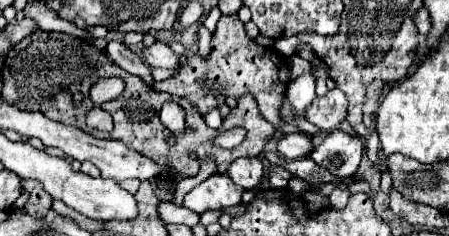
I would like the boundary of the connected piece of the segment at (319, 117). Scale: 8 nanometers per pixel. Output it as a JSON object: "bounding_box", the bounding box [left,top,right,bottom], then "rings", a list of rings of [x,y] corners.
{"bounding_box":[305,89,347,133],"rings":[[[333,89],[325,97],[315,97],[313,103],[305,109],[305,119],[323,133],[341,127],[345,115],[347,115],[347,97],[345,93],[341,93],[341,89]]]}

